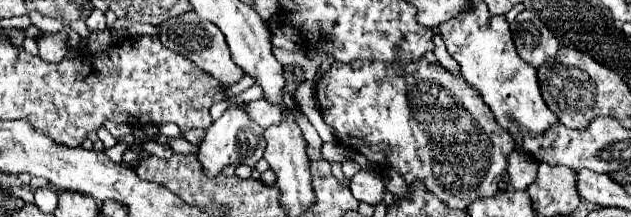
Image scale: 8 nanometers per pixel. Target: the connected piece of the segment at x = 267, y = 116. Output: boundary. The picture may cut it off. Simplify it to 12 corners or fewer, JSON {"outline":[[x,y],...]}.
{"outline":[[265,99],[243,103],[249,117],[263,129],[279,125],[297,109],[279,109]]}

